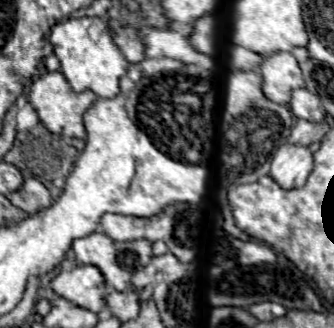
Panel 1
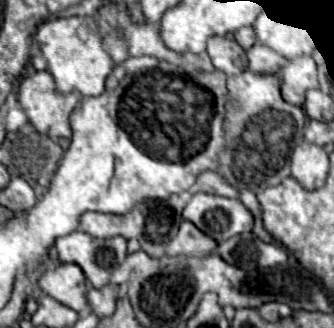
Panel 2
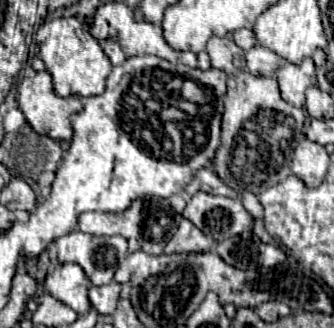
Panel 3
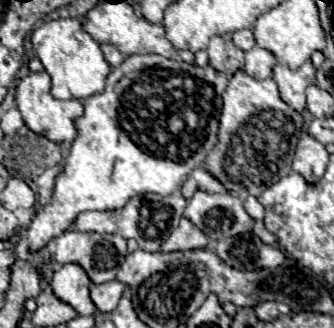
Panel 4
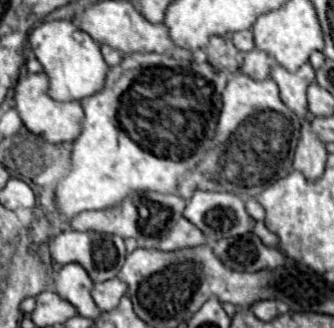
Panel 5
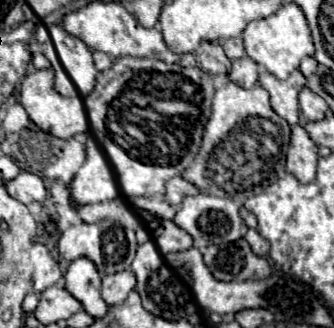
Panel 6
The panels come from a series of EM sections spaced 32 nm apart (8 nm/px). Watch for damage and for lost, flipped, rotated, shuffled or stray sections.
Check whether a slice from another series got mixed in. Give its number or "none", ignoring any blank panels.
none

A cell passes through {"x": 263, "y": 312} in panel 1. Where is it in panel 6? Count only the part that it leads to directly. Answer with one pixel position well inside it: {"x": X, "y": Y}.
{"x": 248, "y": 319}

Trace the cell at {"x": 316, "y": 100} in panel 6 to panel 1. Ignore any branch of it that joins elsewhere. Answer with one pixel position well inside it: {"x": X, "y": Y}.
{"x": 305, "y": 105}

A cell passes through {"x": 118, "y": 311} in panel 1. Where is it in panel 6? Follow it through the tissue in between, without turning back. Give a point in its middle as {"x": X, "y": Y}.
{"x": 116, "y": 288}

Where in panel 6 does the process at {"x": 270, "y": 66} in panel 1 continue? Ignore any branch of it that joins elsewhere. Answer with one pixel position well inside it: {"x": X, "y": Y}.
{"x": 284, "y": 94}

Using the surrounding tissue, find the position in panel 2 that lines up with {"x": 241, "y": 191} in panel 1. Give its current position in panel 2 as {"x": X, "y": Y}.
{"x": 268, "y": 194}

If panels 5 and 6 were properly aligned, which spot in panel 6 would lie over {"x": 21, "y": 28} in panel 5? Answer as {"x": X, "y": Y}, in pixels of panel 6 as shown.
{"x": 28, "y": 23}

